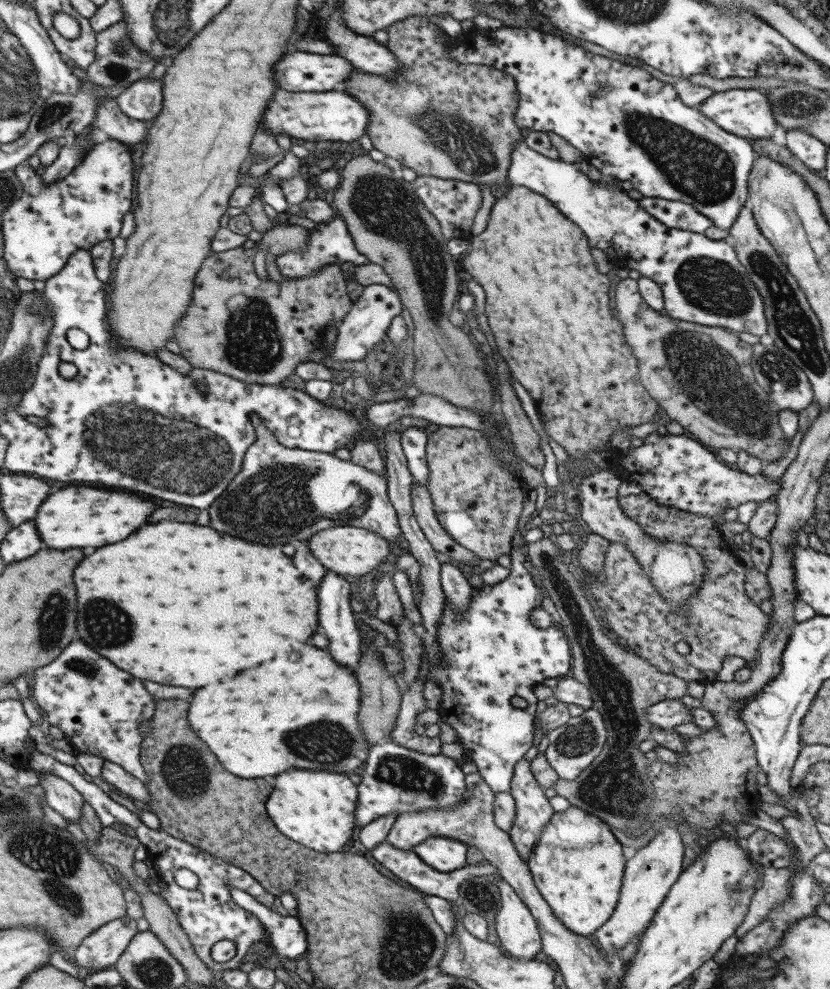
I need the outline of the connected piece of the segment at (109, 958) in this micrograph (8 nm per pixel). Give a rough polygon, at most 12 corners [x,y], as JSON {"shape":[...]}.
{"shape":[[129,916],[80,942],[73,960],[112,968],[138,932]]}

